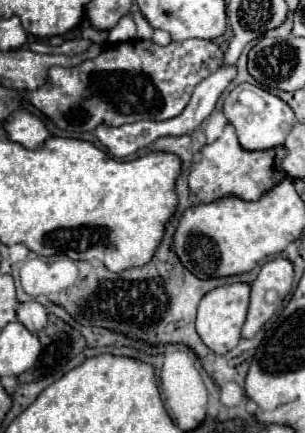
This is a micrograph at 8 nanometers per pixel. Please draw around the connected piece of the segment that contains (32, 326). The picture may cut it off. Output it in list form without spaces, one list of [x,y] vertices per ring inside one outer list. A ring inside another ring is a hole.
[[[26,301],[18,305],[18,321],[32,333],[38,333],[46,325],[46,307],[38,301]]]

